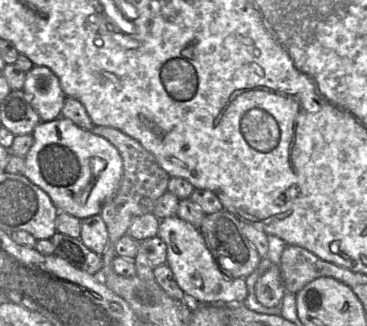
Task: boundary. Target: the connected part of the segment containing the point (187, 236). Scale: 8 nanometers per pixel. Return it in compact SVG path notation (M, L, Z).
M178 216L166 217L160 220L158 237L164 241L167 247L166 264L173 271L178 286L194 304L234 304L245 301L248 295L245 279L232 278L221 270L218 265L219 258L217 263L197 227L180 219Z

